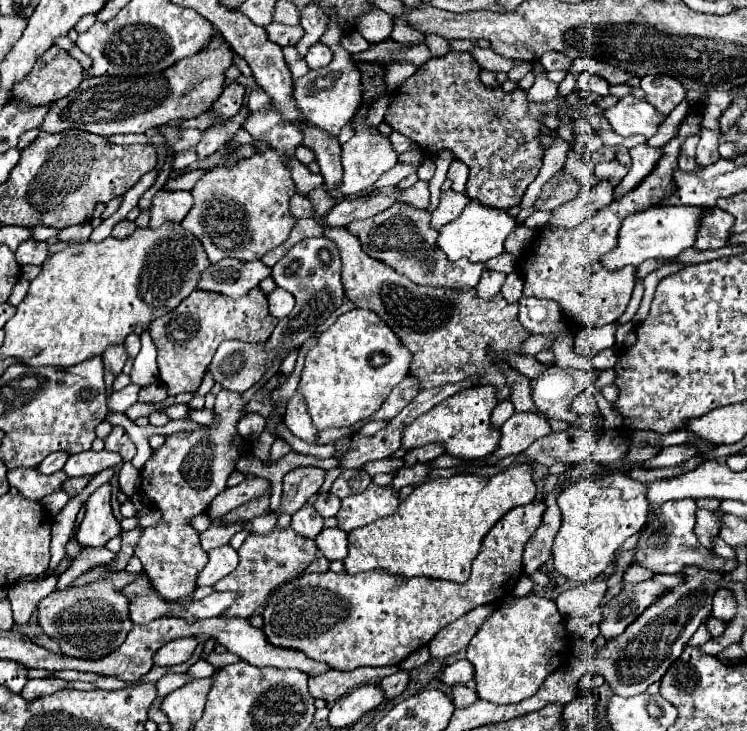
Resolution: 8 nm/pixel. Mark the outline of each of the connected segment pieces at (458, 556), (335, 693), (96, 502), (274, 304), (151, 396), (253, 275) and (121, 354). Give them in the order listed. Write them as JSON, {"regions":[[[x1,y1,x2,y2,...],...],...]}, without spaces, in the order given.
{"regions":[[[516,462,494,476,476,476,476,474,462,472,448,478,426,480,410,492,410,496,398,506,398,512,394,512,392,516,384,516,358,530,352,530,348,534,350,550,348,556,344,558,346,572,356,574,364,570,382,568,392,574,404,574,408,578,430,576,430,578,442,578,452,582,466,582,470,576,470,564,476,558,480,550,480,542,488,534,488,530,506,512,510,512,516,506,534,502,534,498,536,498,536,484,532,480,532,464]],[[399,666,386,667,360,667,352,670,352,672,340,672,340,670,330,670,326,674,320,676,312,676,308,680,310,686,310,694,314,698,322,698,326,702,336,702,338,698,342,698,344,694,348,694,350,690,368,684,368,682,376,682,392,672,397,672]],[[110,482,102,484,100,488,96,488,96,492,90,494,86,502,84,520,76,534,76,540,82,546,104,546,110,538,120,536,122,528,112,514,110,496,112,496]],[[278,288,276,292,268,294,268,302,270,302,270,314,276,318,284,318,292,312,294,308,294,298,290,292]],[[152,384,140,390,138,400,140,402,150,402,150,404,163,402,168,397,165,387,161,384]],[[222,260,220,264,212,264,212,268,204,272,204,280,200,280,200,290,218,292,230,298,240,298,248,294,248,290,256,288,270,274,272,268,266,266,262,260,254,262]],[[122,344,120,346,112,346,112,348,108,348,104,352,104,366,106,366,108,372,118,376,118,374,122,374,122,366,124,366,126,358,128,358,128,354,126,354]]]}

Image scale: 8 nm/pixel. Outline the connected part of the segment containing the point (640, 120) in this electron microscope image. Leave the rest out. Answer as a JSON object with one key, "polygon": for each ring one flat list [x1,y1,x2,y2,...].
{"polygon":[[632,94,620,98,616,106,604,110,604,116,620,136,642,134,646,140,650,140,658,132,660,124,668,118,646,100,638,100]]}

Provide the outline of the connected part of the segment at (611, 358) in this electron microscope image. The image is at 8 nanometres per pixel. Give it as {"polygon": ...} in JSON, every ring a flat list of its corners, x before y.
{"polygon":[[612,346,612,348,608,348,608,350,598,352,598,354,592,358,592,362,594,362,594,366,596,366,598,370,604,370,604,368,612,368,612,364,616,364,616,358,618,358,618,350]]}

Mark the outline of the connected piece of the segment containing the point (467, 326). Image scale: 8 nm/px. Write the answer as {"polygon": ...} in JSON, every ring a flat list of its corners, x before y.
{"polygon":[[318,186,310,190,306,196,314,208,314,220,324,228,324,236,330,238,342,258,342,284,346,288,346,296,356,302,358,308,368,308,374,310,404,342,404,346,412,352,412,364,410,364,410,374,420,380,420,388,434,388,434,386,444,386,450,382,460,382,470,374,482,374,484,380,480,384,492,384,498,388,498,400,506,400,510,396,510,390,506,388,506,380,502,372,492,364,488,358,488,352,494,352,496,356,504,358,504,352,520,352,520,344,530,336,518,322,518,304,508,304,504,296,496,296,496,300,478,300,472,288,468,292,448,292,446,288,432,288,432,286,418,286,410,282,406,276,400,276,396,270,392,270,388,264,382,264,376,258,370,258,356,236,348,232,348,228,332,228,324,224,324,216,332,210,336,200,324,190,324,186]]}

